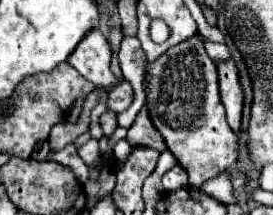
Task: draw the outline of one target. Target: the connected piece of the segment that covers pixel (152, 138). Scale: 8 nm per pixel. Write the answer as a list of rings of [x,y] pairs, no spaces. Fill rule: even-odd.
[[[142,106],[142,110],[138,112],[134,124],[128,130],[126,140],[130,142],[130,146],[152,146],[158,152],[166,150],[166,142],[164,142],[162,134],[156,130],[156,126],[152,124],[152,120],[148,116],[148,106]]]

